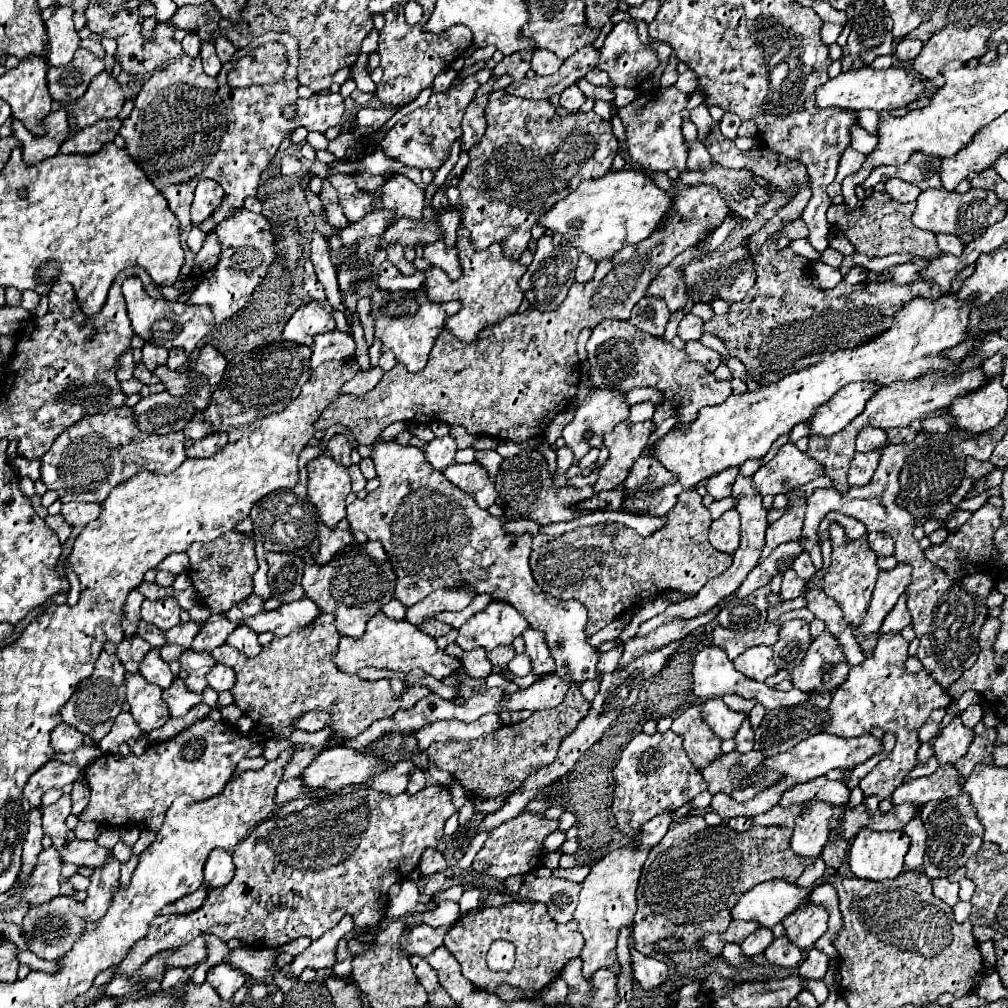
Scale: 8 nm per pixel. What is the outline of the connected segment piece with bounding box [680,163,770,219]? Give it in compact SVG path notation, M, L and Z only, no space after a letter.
M714 163L712 171L680 171L680 183L684 185L714 185L720 195L724 195L724 199L728 199L728 207L738 213L740 209L740 215L746 217L746 219L754 219L756 217L756 209L760 205L764 205L768 201L768 193L756 183L754 179L754 173L750 169L728 169L728 167L722 167L718 163Z

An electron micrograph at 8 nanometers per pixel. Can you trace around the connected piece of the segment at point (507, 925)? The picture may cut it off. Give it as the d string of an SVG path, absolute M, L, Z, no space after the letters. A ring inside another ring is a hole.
M514 901L500 909L476 909L466 913L444 937L444 947L462 965L462 975L476 987L496 987L496 983L508 983L520 987L524 995L536 995L556 979L564 965L578 957L584 947L584 937L578 931L576 921L560 925L550 919L544 903L536 901ZM496 939L508 939L516 945L516 963L510 971L490 971L486 967L486 953L490 943Z

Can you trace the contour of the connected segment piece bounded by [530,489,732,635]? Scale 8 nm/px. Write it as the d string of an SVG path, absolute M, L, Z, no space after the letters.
M696 489L682 493L678 497L676 507L666 515L666 519L666 525L648 537L642 537L636 531L618 523L582 527L578 531L564 533L558 539L552 539L550 535L536 535L532 541L530 555L532 575L548 595L556 599L580 601L588 609L588 635L594 635L596 631L612 623L618 615L622 615L626 609L632 611L636 609L636 605L642 605L646 599L662 595L668 589L696 593L700 591L700 587L704 587L704 583L724 573L732 565L732 555L716 551L708 541L712 519L708 509L702 505L702 497Z

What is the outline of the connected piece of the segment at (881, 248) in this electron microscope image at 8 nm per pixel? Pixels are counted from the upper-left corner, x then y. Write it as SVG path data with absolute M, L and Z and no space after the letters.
M874 191L870 197L864 199L860 209L854 209L846 213L846 205L832 205L828 209L828 221L838 223L850 243L856 247L858 253L876 257L876 255L892 255L892 253L904 253L910 249L910 253L926 257L926 259L936 259L940 257L940 249L936 245L936 235L932 231L924 231L912 225L910 217L914 213L914 203L898 203L892 201L886 191Z

